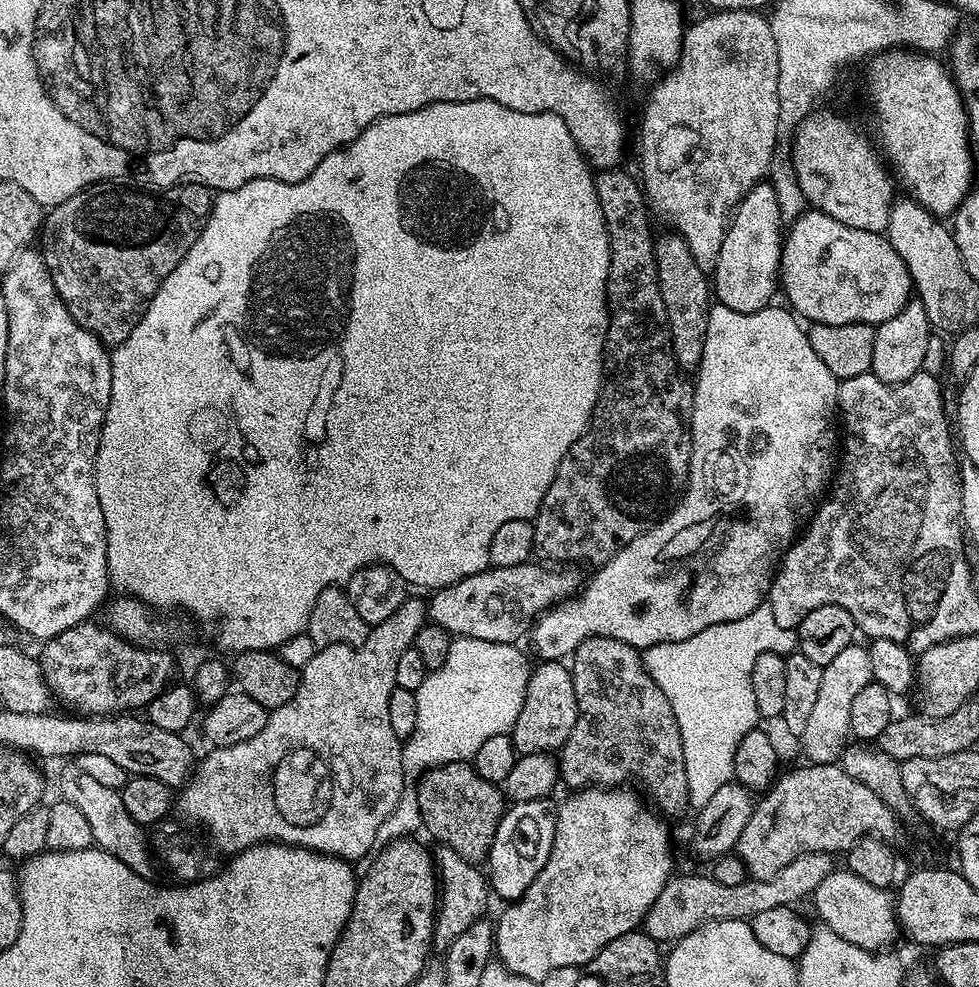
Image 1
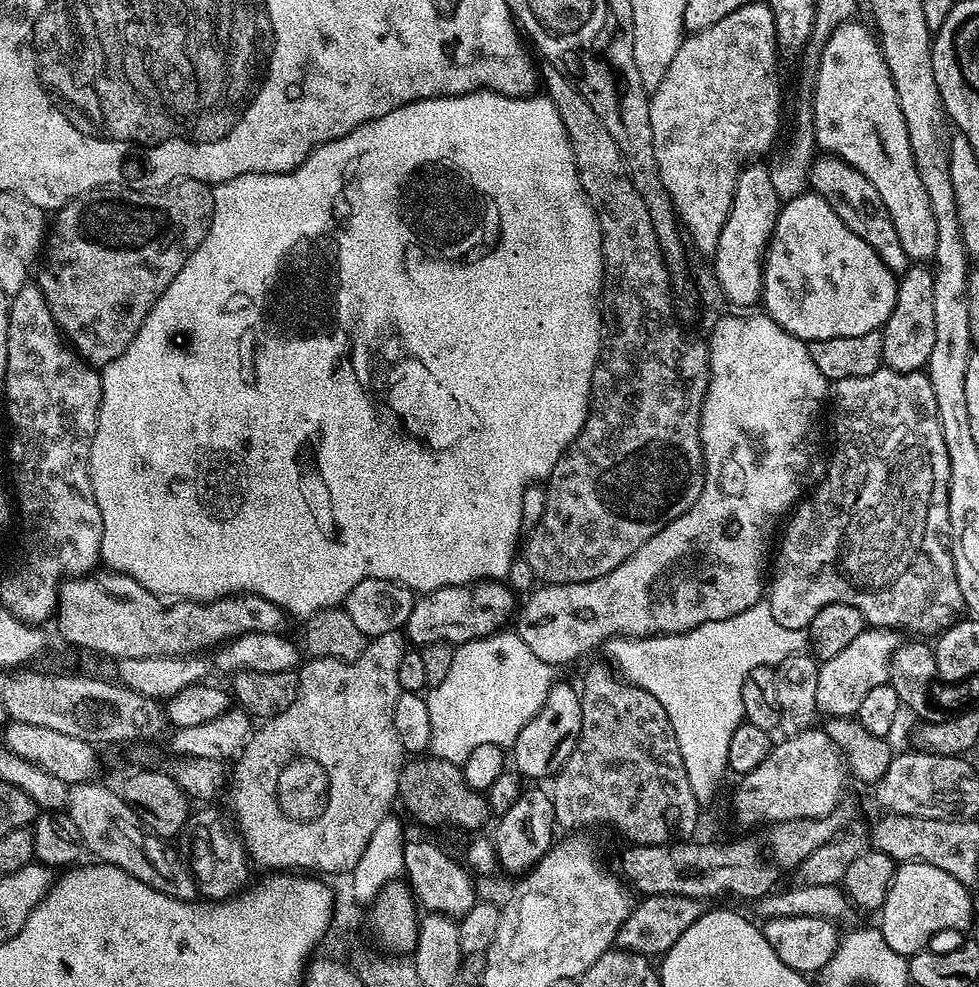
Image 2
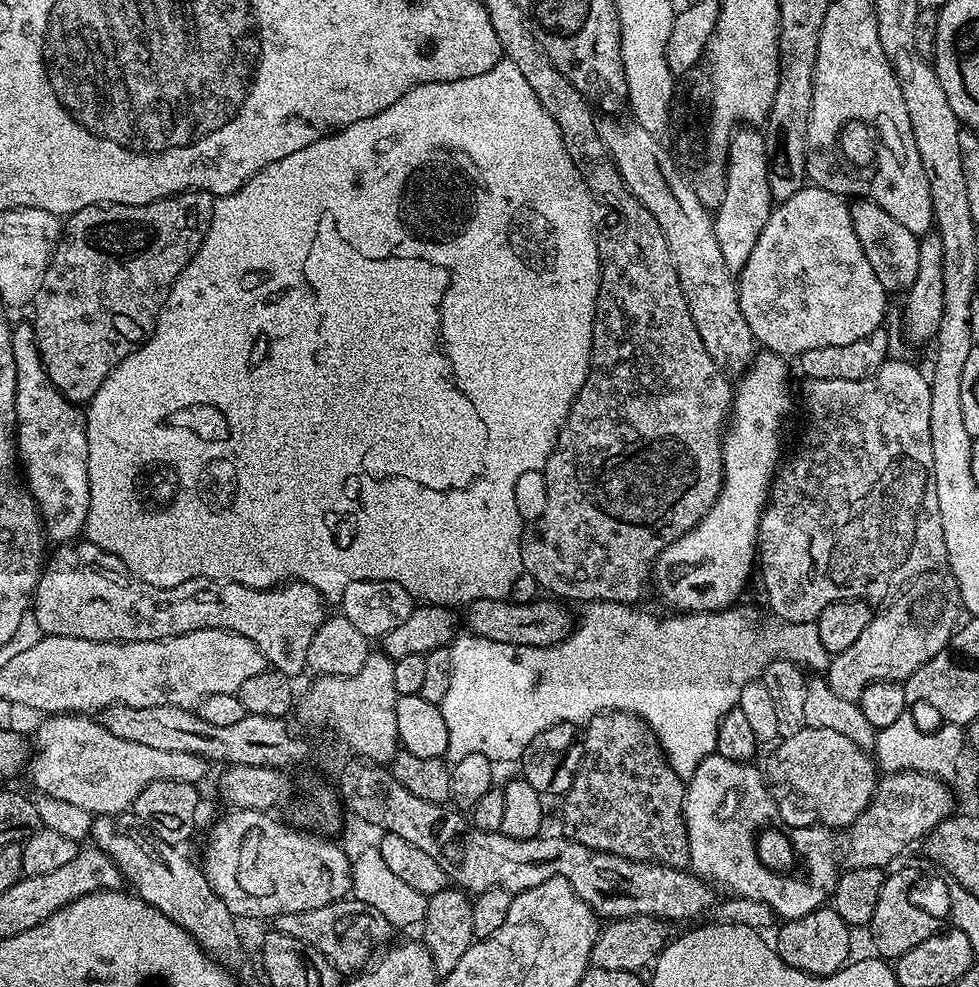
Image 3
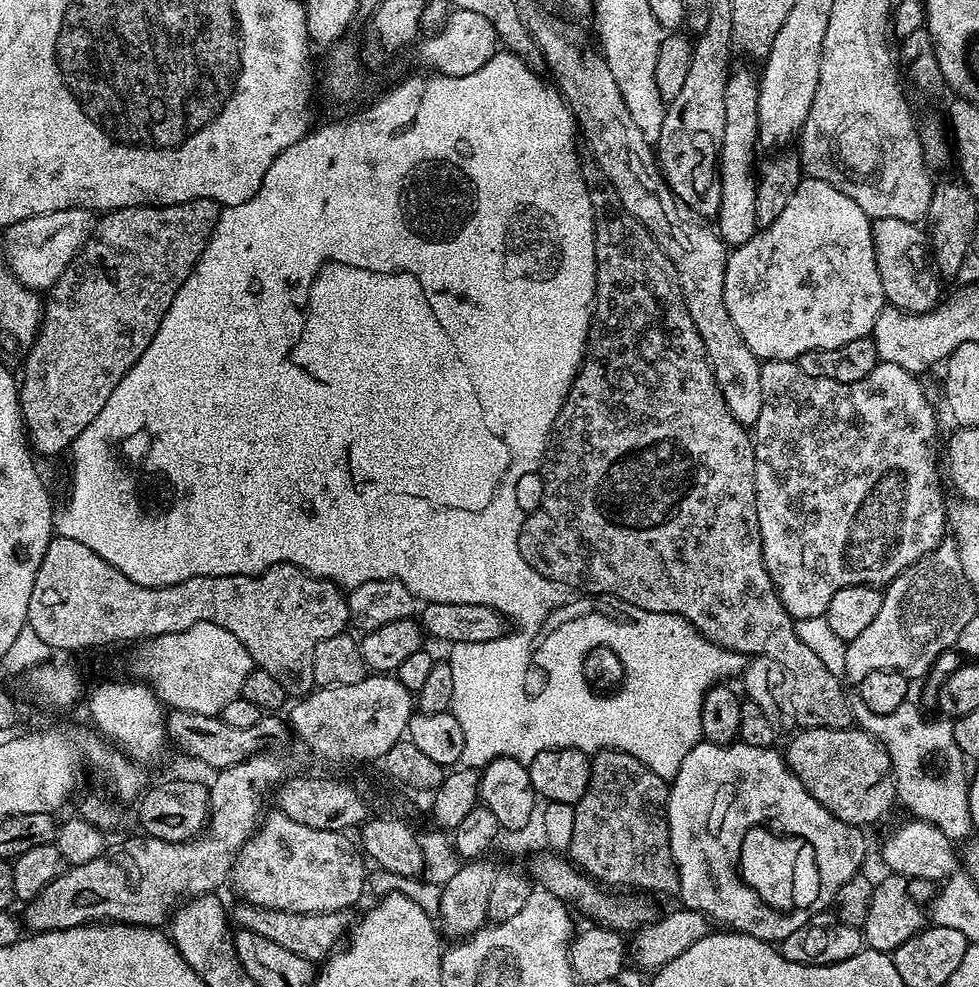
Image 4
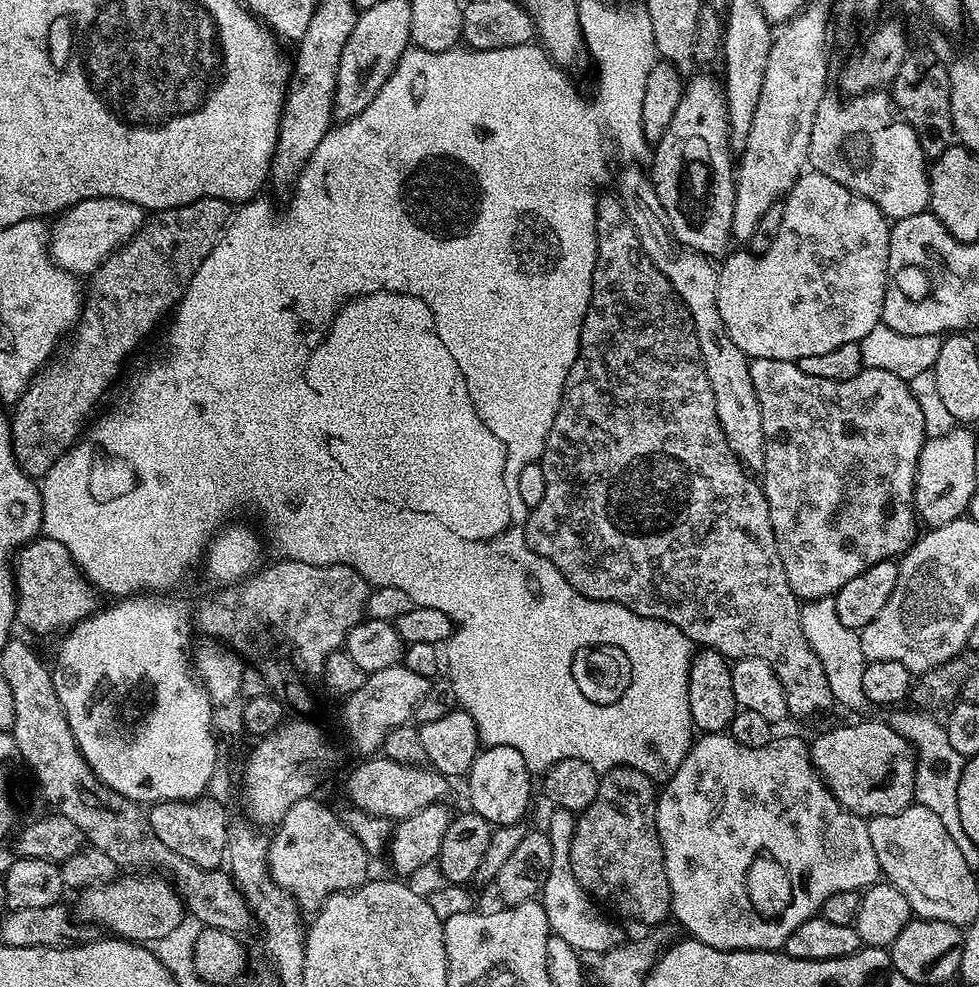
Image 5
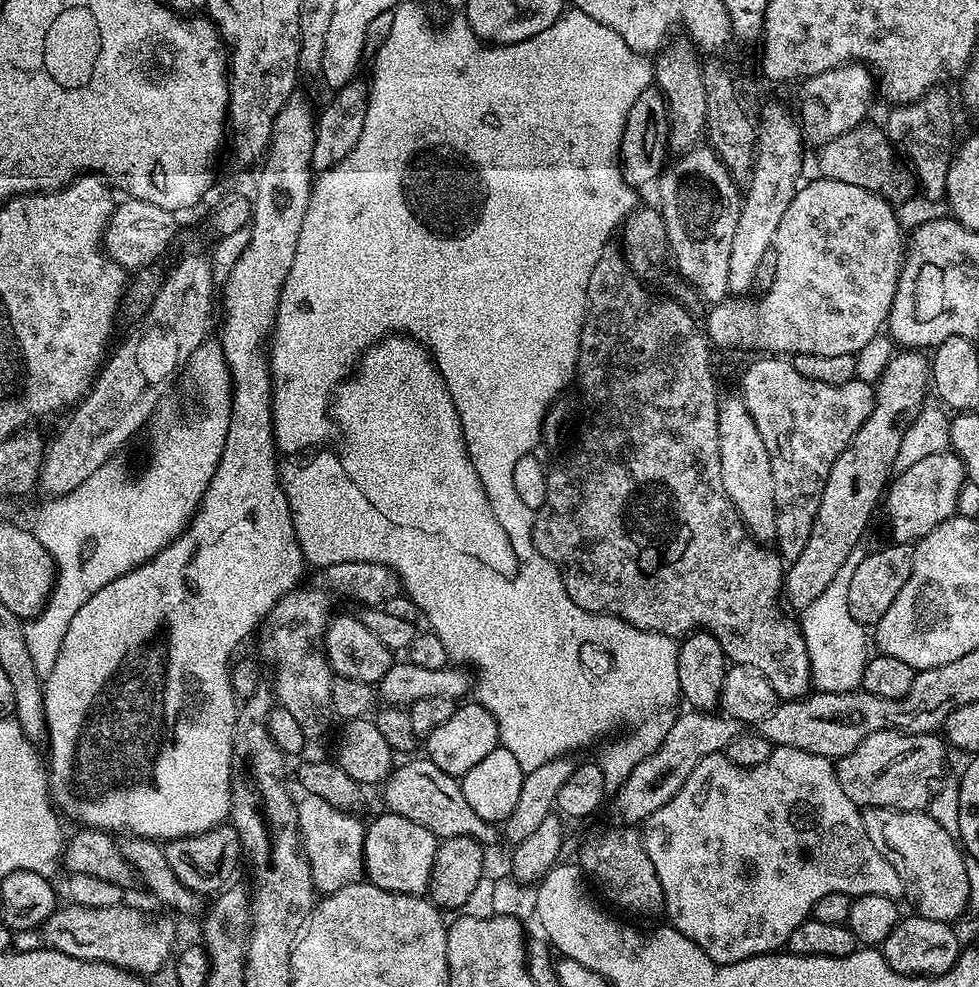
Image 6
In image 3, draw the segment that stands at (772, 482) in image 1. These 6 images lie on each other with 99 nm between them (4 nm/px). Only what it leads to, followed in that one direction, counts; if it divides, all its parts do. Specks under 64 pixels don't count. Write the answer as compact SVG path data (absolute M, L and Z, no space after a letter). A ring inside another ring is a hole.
M760 350L752 357L752 363L743 373L744 381L734 388L730 423L724 433L722 462L724 463L724 481L720 487L714 506L682 538L666 546L656 557L650 568L651 583L656 583L656 592L665 604L665 609L676 614L689 612L723 612L733 607L744 592L748 579L754 576L758 564L758 541L760 539L760 519L773 479L781 463L780 423L788 412L788 364L785 357L775 352ZM481 598L471 601L467 605L468 628L480 640L544 648L559 644L572 631L574 616L572 620L563 603L552 598L544 599L548 600L536 600L533 604L515 604L512 598Z

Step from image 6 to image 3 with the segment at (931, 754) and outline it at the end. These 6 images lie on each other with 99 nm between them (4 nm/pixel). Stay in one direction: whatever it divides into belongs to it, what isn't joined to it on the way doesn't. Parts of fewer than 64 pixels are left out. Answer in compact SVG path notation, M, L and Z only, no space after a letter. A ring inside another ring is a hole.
M805 726L798 734L783 737L772 750L766 767L767 779L805 800L823 827L851 829L858 814L870 806L878 783L878 765L865 749L854 746L846 734Z

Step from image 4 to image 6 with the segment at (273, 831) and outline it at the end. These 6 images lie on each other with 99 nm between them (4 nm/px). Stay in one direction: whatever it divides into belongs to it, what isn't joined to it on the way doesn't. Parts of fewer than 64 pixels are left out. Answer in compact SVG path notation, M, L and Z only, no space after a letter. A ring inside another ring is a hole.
M307 794L301 797L296 806L300 847L304 849L317 893L342 890L342 886L359 881L364 871L365 821L360 821L359 815L343 812L338 806L330 806L330 802L323 798Z

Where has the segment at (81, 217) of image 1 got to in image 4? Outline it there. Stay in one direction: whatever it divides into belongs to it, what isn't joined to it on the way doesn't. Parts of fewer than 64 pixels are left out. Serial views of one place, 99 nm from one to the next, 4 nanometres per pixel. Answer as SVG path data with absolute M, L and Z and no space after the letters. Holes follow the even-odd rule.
M198 198L189 204L118 208L103 213L95 221L92 234L72 267L47 289L40 331L36 333L32 349L22 360L24 380L22 376L18 384L20 409L28 443L37 457L67 453L78 434L98 418L102 406L106 406L110 394L114 394L114 386L122 382L130 366L142 358L154 334L158 334L158 326L166 310L170 310L174 294L192 273L202 250L206 250L220 210L221 205L212 200Z

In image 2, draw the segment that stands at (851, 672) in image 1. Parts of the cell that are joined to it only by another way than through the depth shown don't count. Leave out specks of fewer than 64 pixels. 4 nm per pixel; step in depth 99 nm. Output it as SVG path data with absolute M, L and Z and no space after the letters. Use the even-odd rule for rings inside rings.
M865 627L862 634L858 634L858 638L854 638L854 642L850 642L850 646L844 647L834 658L823 661L818 670L818 702L817 709L825 717L830 716L850 716L855 717L862 698L866 698L866 694L870 694L870 690L874 690L874 686L882 686L891 674L892 656L896 649L902 644L901 633L890 628L874 628Z

